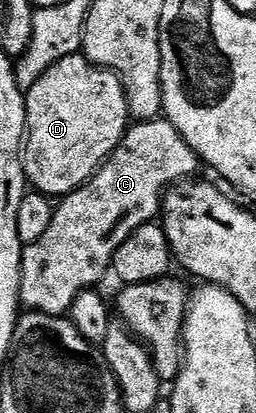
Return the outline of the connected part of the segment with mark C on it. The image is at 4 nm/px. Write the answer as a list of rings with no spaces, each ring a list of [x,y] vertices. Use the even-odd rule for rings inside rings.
[[[165,118],[138,121],[122,136],[118,147],[95,171],[94,176],[82,187],[77,187],[55,206],[52,225],[48,225],[44,237],[35,243],[27,243],[22,249],[22,307],[42,311],[45,315],[65,316],[81,291],[97,288],[98,282],[111,270],[114,254],[140,225],[153,223],[162,210],[162,196],[168,188],[194,175],[200,168],[198,154],[180,137],[176,128]]]

